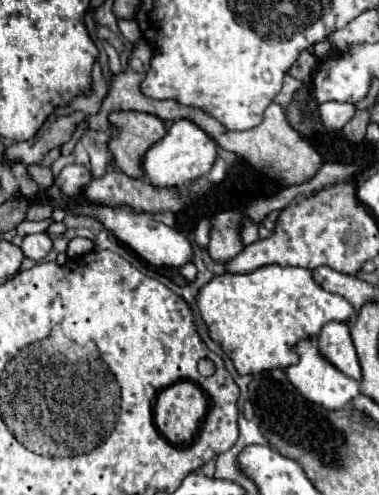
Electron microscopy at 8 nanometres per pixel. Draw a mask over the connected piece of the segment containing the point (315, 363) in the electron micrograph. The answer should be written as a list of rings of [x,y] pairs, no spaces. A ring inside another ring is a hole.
[[[308,336],[308,338],[302,338],[300,342],[296,342],[294,344],[294,352],[298,354],[298,362],[286,368],[286,376],[296,386],[296,390],[304,398],[308,398],[310,402],[320,404],[320,406],[324,406],[328,410],[338,410],[338,408],[348,406],[352,402],[352,398],[360,394],[358,382],[354,382],[350,376],[342,374],[332,362],[328,362],[322,356],[320,342],[318,342],[316,336]]]

